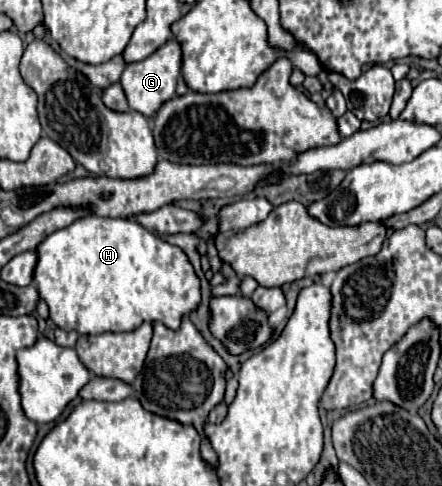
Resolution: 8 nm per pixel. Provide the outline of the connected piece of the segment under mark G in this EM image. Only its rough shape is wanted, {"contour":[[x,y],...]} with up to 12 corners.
{"contour":[[169,40],[127,64],[121,86],[131,110],[151,118],[173,98],[183,62]]}

